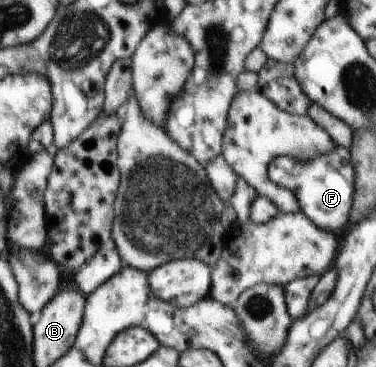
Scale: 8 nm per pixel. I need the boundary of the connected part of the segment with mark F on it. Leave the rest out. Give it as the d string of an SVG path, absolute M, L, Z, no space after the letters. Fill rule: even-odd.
M337 146L308 161L290 156L280 156L270 162L267 174L277 186L290 190L298 200L301 211L317 228L330 231L340 230L349 220L355 192L355 171L350 163L349 150Z

